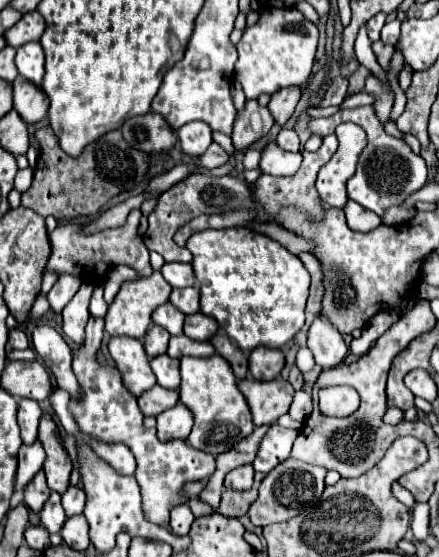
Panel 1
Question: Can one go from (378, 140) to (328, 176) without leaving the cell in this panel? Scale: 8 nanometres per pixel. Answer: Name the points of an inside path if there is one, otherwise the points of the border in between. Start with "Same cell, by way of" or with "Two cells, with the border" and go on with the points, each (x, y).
Two cells, with the border (334, 134), (335, 129), (341, 123), (351, 122), (362, 126), (368, 141), (367, 148), (363, 152)

